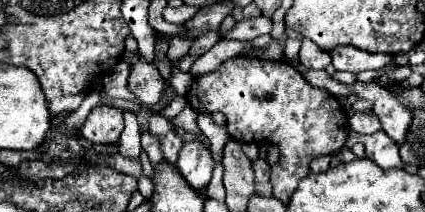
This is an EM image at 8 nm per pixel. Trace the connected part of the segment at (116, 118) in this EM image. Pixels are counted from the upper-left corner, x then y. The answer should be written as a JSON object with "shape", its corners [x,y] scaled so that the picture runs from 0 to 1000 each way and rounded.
{"shape":[[[228,500],[191,604],[191,642],[214,679],[275,679],[289,623],[289,528],[266,500]]]}

